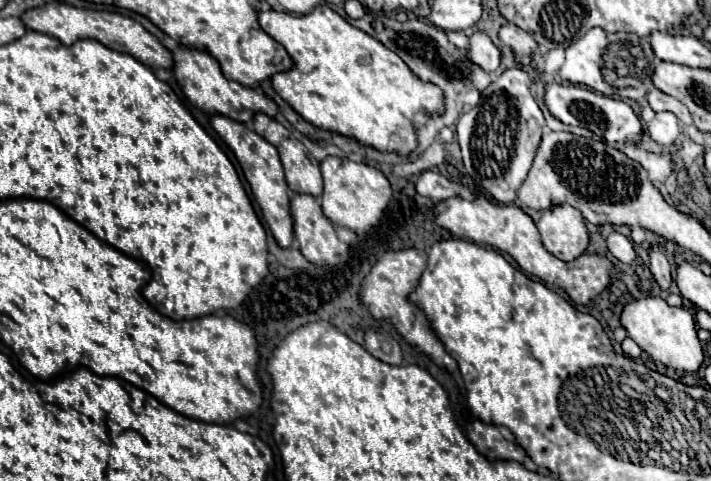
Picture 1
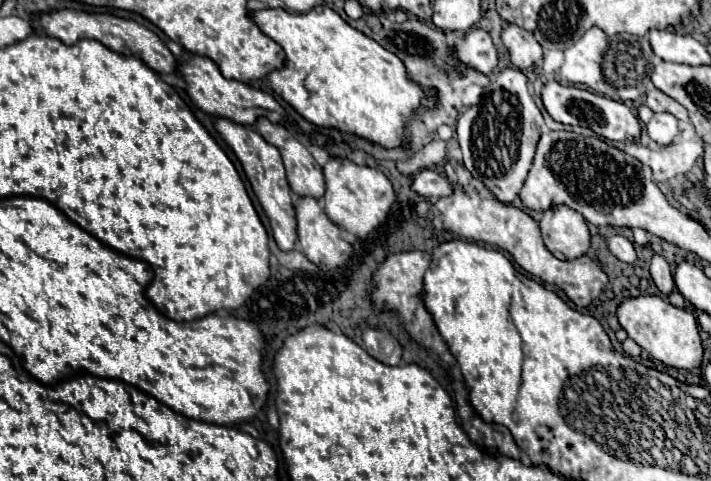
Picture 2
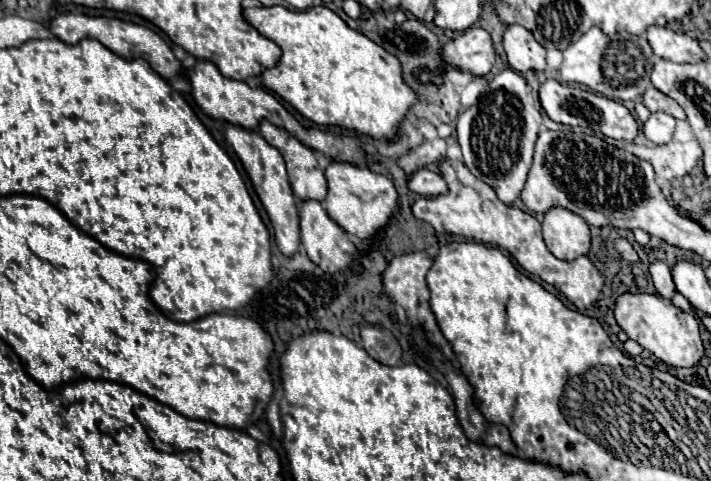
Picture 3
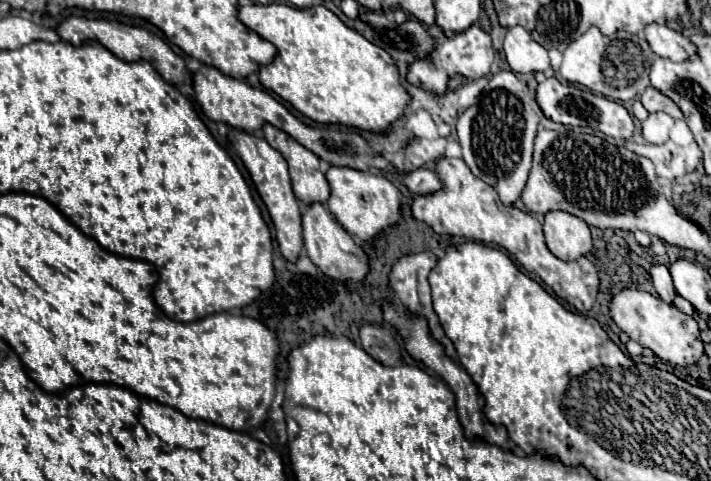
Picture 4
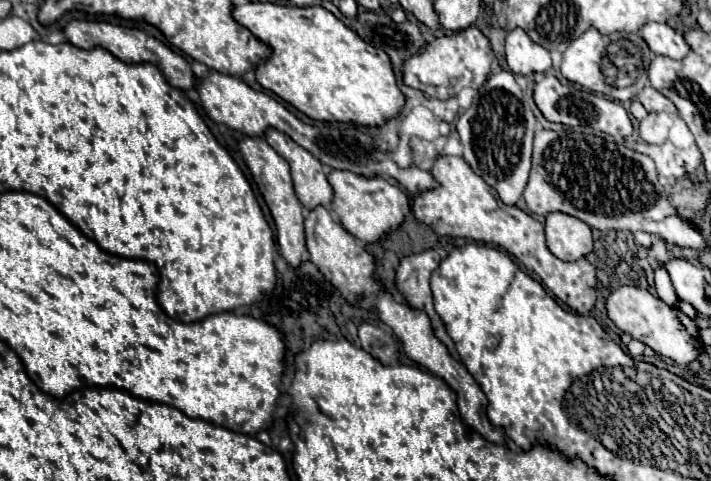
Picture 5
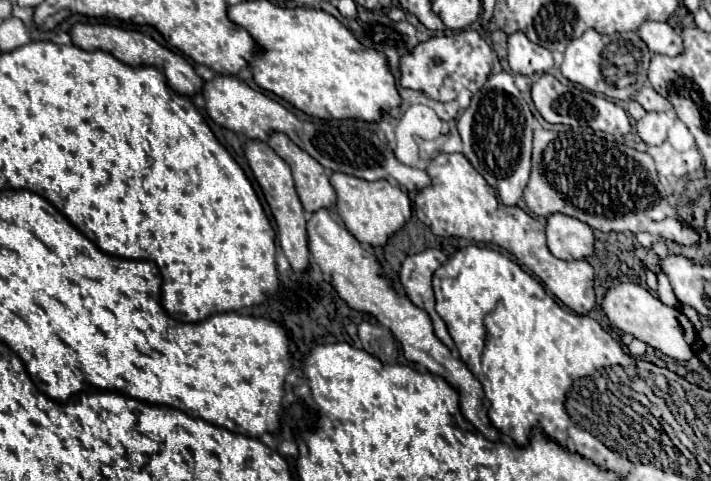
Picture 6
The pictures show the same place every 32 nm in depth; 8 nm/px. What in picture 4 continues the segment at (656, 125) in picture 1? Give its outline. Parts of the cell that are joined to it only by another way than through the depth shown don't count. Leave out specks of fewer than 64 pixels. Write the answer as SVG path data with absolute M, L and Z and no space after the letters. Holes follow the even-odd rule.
M656 112L642 122L642 134L652 144L664 144L670 136L672 126L674 126L672 116L668 116L666 112Z

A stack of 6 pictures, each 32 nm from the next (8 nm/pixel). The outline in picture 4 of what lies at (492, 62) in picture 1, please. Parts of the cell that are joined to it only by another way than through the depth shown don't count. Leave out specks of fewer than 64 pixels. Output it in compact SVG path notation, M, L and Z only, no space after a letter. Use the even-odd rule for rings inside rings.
M470 26L468 30L464 30L452 38L446 38L444 42L438 42L428 60L420 60L420 64L412 64L412 68L408 70L408 80L416 86L422 86L424 90L440 94L440 92L444 92L444 88L448 84L448 76L462 74L464 78L468 78L468 82L480 80L490 72L492 62L494 62L494 48L492 48L490 36L482 28Z

